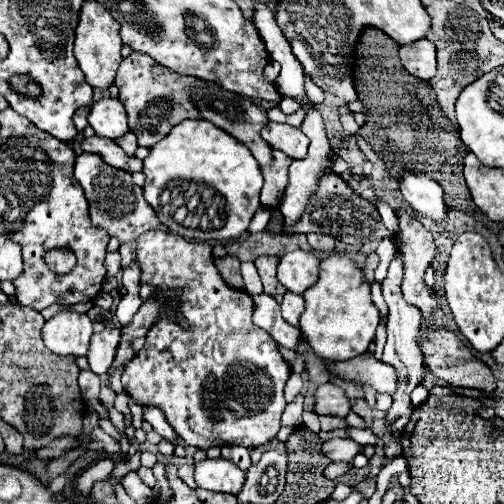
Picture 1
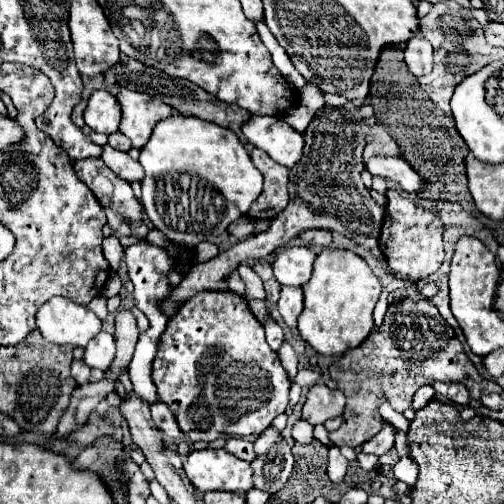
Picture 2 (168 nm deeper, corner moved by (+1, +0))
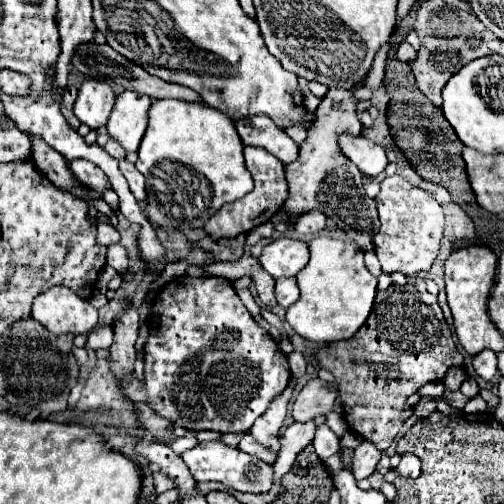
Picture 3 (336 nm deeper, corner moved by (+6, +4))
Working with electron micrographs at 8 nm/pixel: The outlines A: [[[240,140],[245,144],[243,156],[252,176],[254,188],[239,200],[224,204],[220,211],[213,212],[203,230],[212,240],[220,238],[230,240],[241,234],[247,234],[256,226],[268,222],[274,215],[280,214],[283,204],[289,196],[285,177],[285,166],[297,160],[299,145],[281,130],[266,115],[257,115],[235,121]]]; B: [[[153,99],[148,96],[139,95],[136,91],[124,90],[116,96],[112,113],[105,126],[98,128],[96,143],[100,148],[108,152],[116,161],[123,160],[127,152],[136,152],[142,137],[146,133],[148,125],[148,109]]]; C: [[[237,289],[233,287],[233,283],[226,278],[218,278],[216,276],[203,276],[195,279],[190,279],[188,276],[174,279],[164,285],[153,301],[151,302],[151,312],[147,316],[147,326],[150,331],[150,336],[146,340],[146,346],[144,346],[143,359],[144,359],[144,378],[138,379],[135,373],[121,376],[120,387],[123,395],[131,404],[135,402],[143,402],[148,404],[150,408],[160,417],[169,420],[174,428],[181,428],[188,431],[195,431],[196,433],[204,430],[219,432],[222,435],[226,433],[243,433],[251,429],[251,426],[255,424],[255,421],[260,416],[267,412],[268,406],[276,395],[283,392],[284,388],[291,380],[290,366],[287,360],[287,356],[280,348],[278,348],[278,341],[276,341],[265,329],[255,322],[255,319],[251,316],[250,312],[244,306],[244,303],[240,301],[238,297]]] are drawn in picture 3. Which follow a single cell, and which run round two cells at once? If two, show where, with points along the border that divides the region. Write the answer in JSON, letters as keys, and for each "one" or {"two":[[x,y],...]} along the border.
{"A":{"two":[[245,146],[255,145],[262,147],[271,153],[284,167]]},"B":{"two":[[105,126],[107,133],[126,153]]},"C":"one"}

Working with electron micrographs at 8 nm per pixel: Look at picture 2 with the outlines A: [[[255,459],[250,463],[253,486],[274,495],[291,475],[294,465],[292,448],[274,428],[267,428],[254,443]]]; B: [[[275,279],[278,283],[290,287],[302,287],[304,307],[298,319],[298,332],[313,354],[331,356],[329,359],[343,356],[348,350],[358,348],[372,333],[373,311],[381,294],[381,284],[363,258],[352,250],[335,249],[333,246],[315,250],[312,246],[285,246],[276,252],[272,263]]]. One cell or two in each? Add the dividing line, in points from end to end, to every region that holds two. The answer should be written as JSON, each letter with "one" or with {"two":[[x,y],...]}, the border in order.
{"A":"one","B":{"two":[[317,252],[314,257],[311,275],[302,287]]}}

